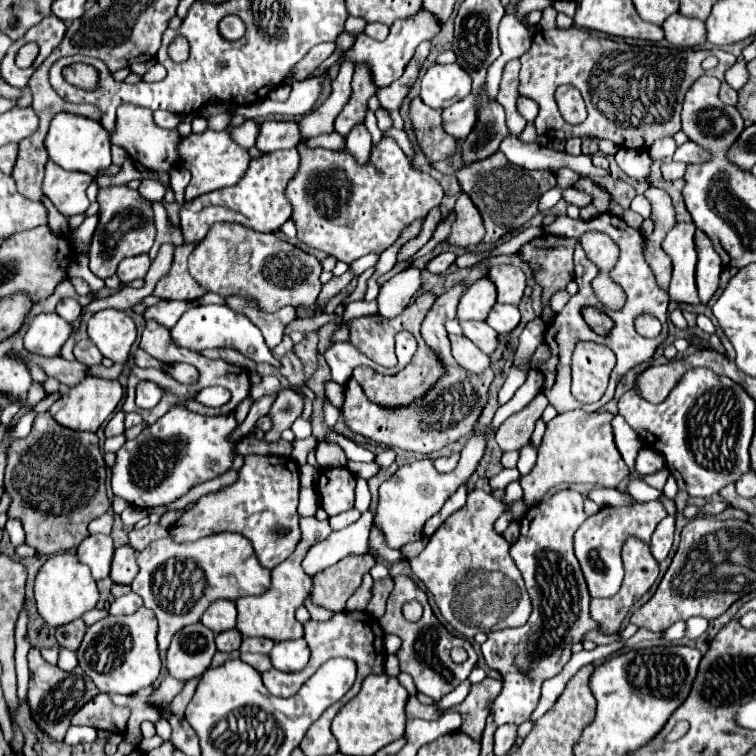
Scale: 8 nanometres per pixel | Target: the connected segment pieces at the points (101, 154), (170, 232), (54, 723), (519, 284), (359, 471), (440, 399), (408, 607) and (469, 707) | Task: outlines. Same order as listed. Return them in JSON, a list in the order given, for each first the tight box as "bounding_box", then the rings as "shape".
[{"bounding_box":[44,114,112,178],"shape":[[[56,114],[50,130],[46,134],[44,146],[48,150],[48,158],[58,164],[64,170],[74,170],[74,172],[86,172],[92,178],[96,178],[100,172],[108,170],[112,166],[110,162],[110,140],[108,132],[102,128],[100,122],[76,116],[76,114]]]},{"bounding_box":[149,202,182,263],"shape":[[[154,202],[154,224],[156,224],[156,239],[153,247],[149,252],[151,263],[153,263],[159,247],[162,244],[182,244],[182,232],[178,226],[170,226],[168,218],[166,218],[166,210],[160,202]]]},{"bounding_box":[28,648,98,740],"shape":[[[30,648],[28,652],[28,666],[30,666],[30,690],[28,690],[28,706],[36,726],[54,740],[64,740],[66,730],[70,728],[72,716],[98,694],[96,684],[82,672],[82,668],[74,668],[72,672],[64,672],[58,666],[48,664],[38,648]]]},{"bounding_box":[488,264,526,306],"shape":[[[502,264],[502,266],[492,266],[488,276],[498,288],[498,302],[518,306],[518,302],[524,294],[524,288],[526,288],[524,274],[520,272],[520,278],[518,278],[518,270],[512,272],[512,266]]]},{"bounding_box":[347,461,380,480],"shape":[[[348,461],[347,468],[357,478],[363,478],[366,480],[376,475],[380,469],[378,464],[376,464],[375,462],[362,463],[354,461]]]},{"bounding_box":[342,282,494,454],"shape":[[[460,282],[454,288],[450,288],[446,294],[442,294],[430,308],[430,312],[426,314],[424,322],[422,322],[422,338],[428,344],[428,348],[432,348],[432,352],[438,356],[444,374],[440,376],[440,380],[436,380],[436,384],[432,388],[428,388],[428,392],[424,394],[424,398],[420,396],[420,400],[412,400],[412,404],[406,404],[404,408],[380,408],[380,404],[372,404],[360,384],[356,380],[350,380],[346,384],[346,402],[342,408],[342,416],[348,424],[348,428],[356,434],[362,434],[368,440],[374,440],[378,444],[384,446],[392,446],[392,448],[402,448],[402,450],[410,450],[410,452],[418,452],[418,454],[430,454],[434,450],[444,448],[446,444],[452,444],[456,440],[460,440],[462,436],[470,434],[480,418],[482,408],[486,406],[488,400],[488,388],[494,380],[494,372],[490,368],[486,368],[480,374],[468,372],[464,368],[460,368],[454,358],[450,356],[450,340],[448,334],[444,330],[444,322],[448,318],[456,318],[456,306],[460,296],[464,294],[466,284]]]},{"bounding_box":[403,601,422,622],"shape":[[[417,601],[407,602],[403,606],[404,617],[411,622],[417,622],[422,616],[422,606]]]},{"bounding_box":[454,678,502,740],"shape":[[[486,678],[480,684],[472,684],[472,690],[466,700],[454,708],[462,716],[462,726],[458,728],[458,732],[470,736],[472,740],[480,740],[486,726],[486,716],[490,712],[490,704],[500,694],[500,690],[502,682],[494,678]]]}]

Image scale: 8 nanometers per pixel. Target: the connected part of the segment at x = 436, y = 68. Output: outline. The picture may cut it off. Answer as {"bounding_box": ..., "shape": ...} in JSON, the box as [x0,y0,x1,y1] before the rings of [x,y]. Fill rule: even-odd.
{"bounding_box":[420,64,470,110],"shape":[[[434,64],[424,74],[420,98],[428,106],[444,110],[466,98],[470,94],[470,84],[470,76],[458,64]]]}

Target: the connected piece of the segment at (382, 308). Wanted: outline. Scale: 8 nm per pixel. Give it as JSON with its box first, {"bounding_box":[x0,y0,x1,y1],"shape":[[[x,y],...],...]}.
{"bounding_box":[378,268,422,318],"shape":[[[408,268],[388,280],[378,294],[378,312],[384,318],[394,318],[410,304],[412,296],[422,288],[422,276],[418,268]]]}

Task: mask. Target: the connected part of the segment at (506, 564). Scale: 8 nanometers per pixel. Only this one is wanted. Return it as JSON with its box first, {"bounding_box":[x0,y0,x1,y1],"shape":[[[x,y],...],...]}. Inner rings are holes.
{"bounding_box":[410,488,532,640],"shape":[[[474,488],[468,492],[464,508],[448,516],[430,536],[424,552],[410,560],[414,574],[432,592],[442,616],[468,640],[478,632],[488,634],[508,626],[524,626],[532,612],[522,574],[508,552],[510,544],[494,530],[494,522],[502,512],[504,504],[500,500]]]}

